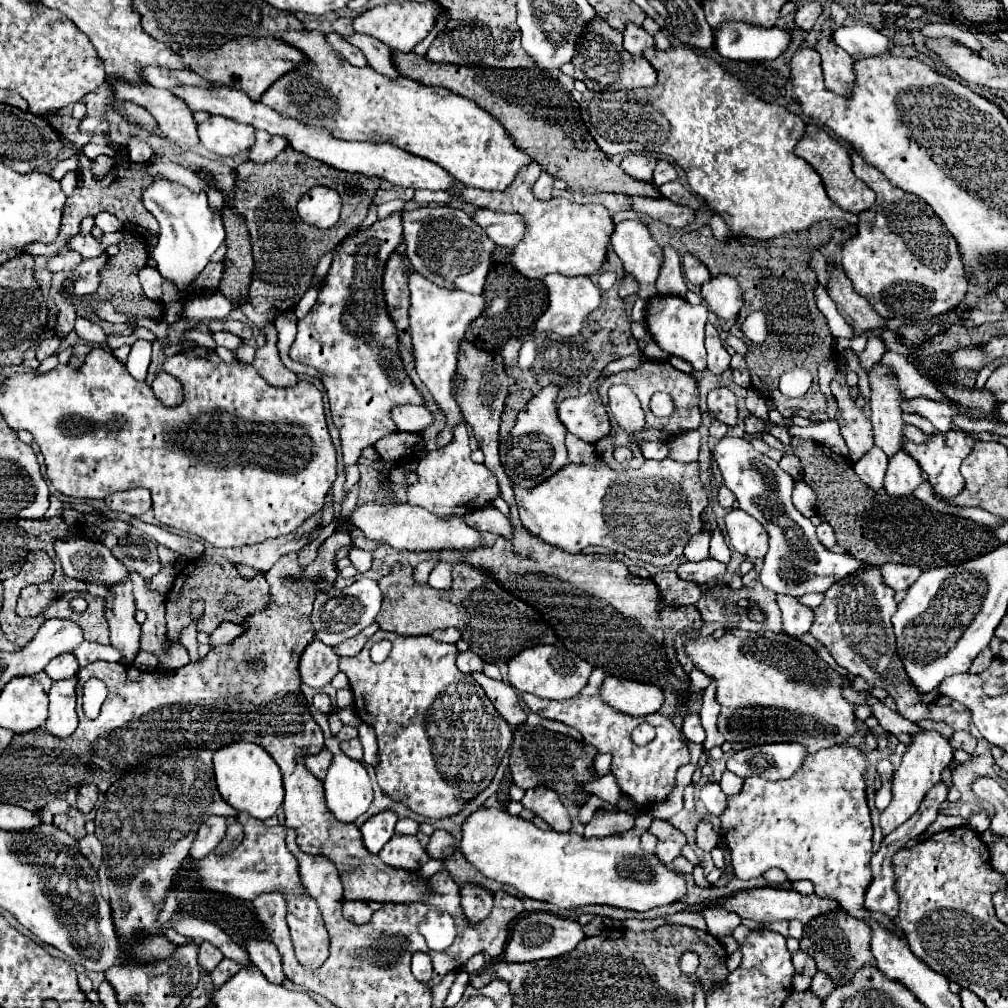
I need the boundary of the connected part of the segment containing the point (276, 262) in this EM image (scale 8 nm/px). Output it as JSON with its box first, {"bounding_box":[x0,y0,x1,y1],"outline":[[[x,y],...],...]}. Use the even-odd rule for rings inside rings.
{"bounding_box":[236,147,380,313],"outline":[[[286,147],[274,161],[262,165],[264,171],[242,171],[242,165],[236,169],[236,211],[246,219],[252,249],[254,249],[254,275],[250,285],[250,303],[256,313],[264,313],[272,307],[280,311],[290,311],[296,307],[304,291],[314,281],[314,267],[320,261],[320,255],[332,251],[344,237],[354,233],[358,225],[366,219],[368,207],[374,199],[376,189],[380,187],[378,177],[368,177],[362,173],[348,173],[332,169],[322,161],[312,161],[304,153]],[[316,185],[330,187],[342,197],[340,221],[330,229],[316,229],[300,221],[296,213],[298,197],[310,191]]]}

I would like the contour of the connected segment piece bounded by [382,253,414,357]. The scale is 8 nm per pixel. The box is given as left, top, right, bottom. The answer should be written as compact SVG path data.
M392 253L386 269L384 269L384 301L390 319L398 329L398 341L406 345L410 355L414 357L414 349L410 343L408 331L408 307L410 307L410 291L408 291L408 273L398 253Z

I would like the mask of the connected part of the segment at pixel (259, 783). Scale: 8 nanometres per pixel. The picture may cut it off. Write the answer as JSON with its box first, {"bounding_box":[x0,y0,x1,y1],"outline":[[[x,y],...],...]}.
{"bounding_box":[214,741,284,819],"outline":[[[238,741],[214,753],[214,775],[222,799],[236,811],[246,811],[256,819],[272,817],[284,799],[282,773],[272,755],[256,743]]]}

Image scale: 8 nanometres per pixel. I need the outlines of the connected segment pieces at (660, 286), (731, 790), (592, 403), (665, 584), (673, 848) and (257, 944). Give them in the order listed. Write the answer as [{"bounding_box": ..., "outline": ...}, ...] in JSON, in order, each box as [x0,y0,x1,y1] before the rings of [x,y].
[{"bounding_box":[656,249,688,297],"outline":[[[664,249],[664,267],[660,279],[656,281],[656,289],[660,295],[678,295],[684,297],[688,293],[686,281],[680,269],[680,257],[674,249]]]},{"bounding_box":[720,771,744,795],"outline":[[[724,771],[722,779],[720,779],[720,785],[722,785],[722,791],[724,791],[726,795],[734,795],[734,793],[740,791],[742,781],[744,781],[744,779],[738,777],[738,775],[734,775],[732,771]]]},{"bounding_box":[558,393,610,443],"outline":[[[596,393],[564,399],[558,405],[558,417],[572,435],[588,443],[596,443],[610,431],[608,413]]]},{"bounding_box":[654,571,702,605],"outline":[[[660,571],[654,575],[654,583],[660,589],[662,603],[670,605],[696,605],[702,597],[702,587],[698,583],[690,583],[680,579],[672,571]]]},{"bounding_box":[650,819,688,865],"outline":[[[656,819],[650,827],[650,831],[658,837],[658,857],[668,865],[672,859],[682,855],[682,847],[688,843],[684,833],[678,831],[676,827],[672,827],[668,821],[664,819]]]},{"bounding_box":[246,939,286,983],"outline":[[[248,939],[246,951],[254,967],[258,967],[272,983],[282,983],[286,979],[282,971],[282,963],[280,963],[280,953],[272,941]]]}]

